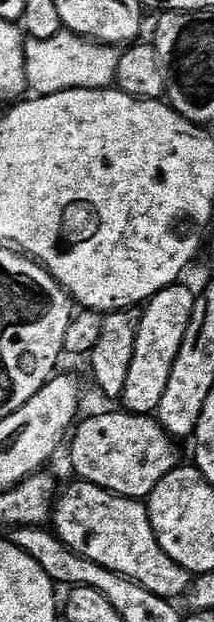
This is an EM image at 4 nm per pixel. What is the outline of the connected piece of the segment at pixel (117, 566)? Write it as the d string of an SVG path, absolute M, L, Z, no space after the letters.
M74 479L71 482L63 493L61 490L57 494L52 510L52 528L58 538L72 551L135 581L152 591L152 595L181 598L190 588L192 574L160 547L145 504L139 498L113 493L91 481Z

